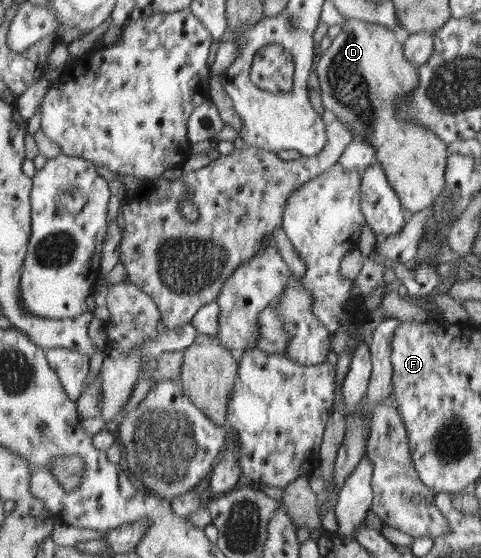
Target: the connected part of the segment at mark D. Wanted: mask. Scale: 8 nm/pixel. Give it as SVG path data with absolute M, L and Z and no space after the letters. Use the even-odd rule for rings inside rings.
M343 17L341 32L331 41L327 51L321 54L317 63L321 101L323 108L335 114L335 118L345 123L353 138L360 138L375 149L375 161L381 165L389 185L399 196L401 206L407 213L415 213L432 206L445 184L448 145L419 122L399 120L396 117L398 106L404 103L419 86L418 69L407 62L403 45L397 40L391 28L378 23L365 22L353 17Z

